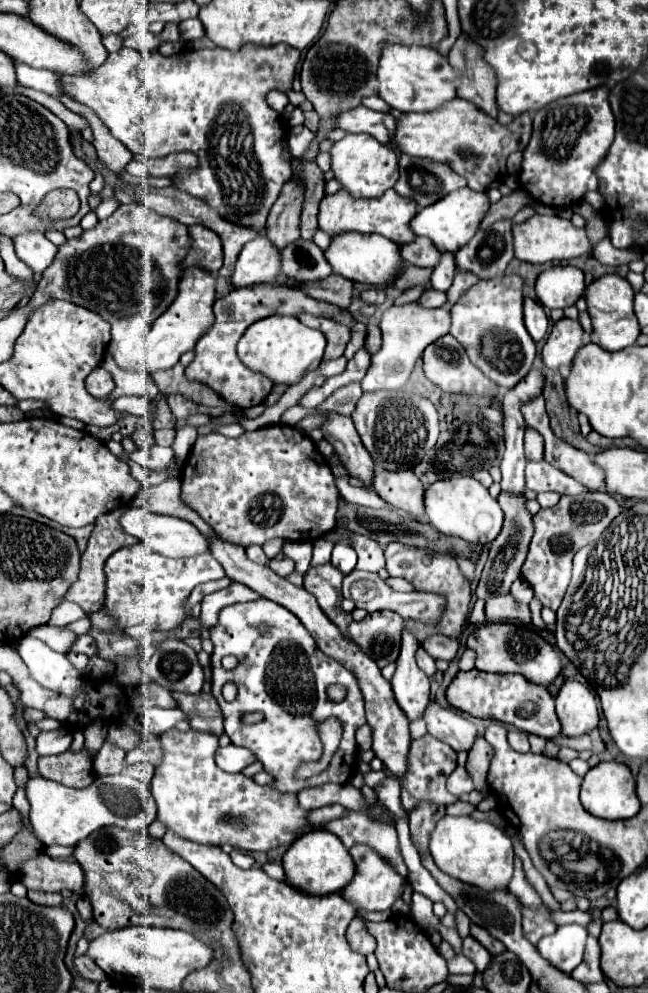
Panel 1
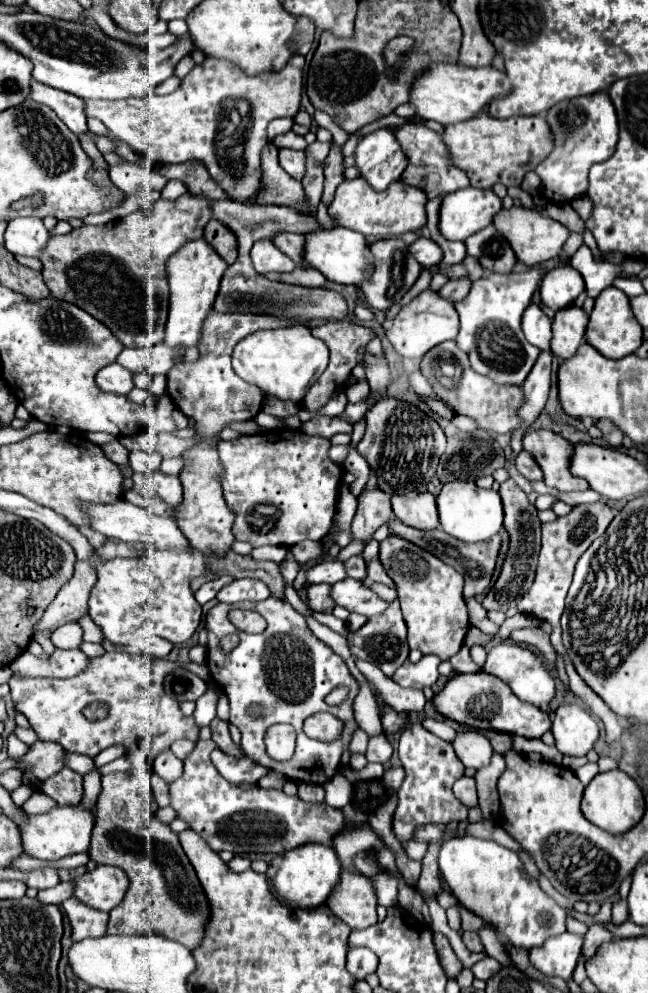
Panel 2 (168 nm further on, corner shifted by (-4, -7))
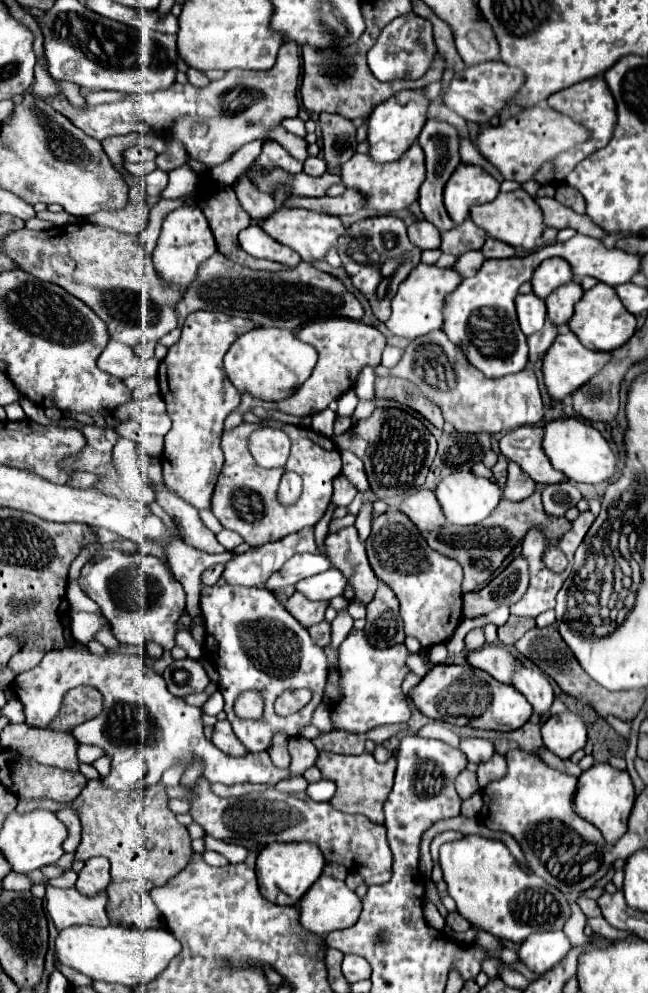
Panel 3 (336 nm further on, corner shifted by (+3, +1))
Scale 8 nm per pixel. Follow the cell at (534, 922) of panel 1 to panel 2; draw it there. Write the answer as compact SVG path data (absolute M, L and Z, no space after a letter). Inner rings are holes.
M474 836L452 838L442 846L438 864L456 900L466 910L480 916L490 928L506 936L512 946L530 950L540 946L548 936L566 930L566 910L544 894L538 882L524 872L514 850Z

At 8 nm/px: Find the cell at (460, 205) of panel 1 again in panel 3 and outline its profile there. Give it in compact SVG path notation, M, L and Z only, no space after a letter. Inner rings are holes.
M459 166L445 184L445 208L459 226L469 218L473 204L485 204L499 194L499 182L479 166Z

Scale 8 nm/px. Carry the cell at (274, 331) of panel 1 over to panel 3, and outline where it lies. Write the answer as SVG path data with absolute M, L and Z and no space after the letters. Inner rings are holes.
M253 328L241 334L225 354L225 372L239 392L249 392L255 398L281 402L289 398L313 372L317 350L285 328Z

